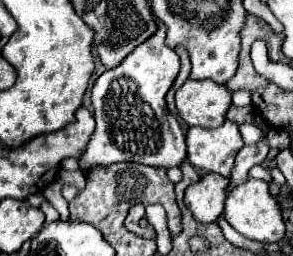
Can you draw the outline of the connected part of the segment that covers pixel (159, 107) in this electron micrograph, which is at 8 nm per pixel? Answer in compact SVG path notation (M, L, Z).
M157 21L159 29L155 37L139 45L121 65L117 65L111 71L105 71L91 93L93 101L93 111L95 111L95 133L83 153L79 157L81 169L89 169L91 165L111 165L111 163L121 163L121 161L135 161L151 167L179 167L183 163L185 155L185 139L175 133L177 119L167 111L165 107L165 93L171 89L177 73L179 73L179 57L173 49L165 47L165 25Z

